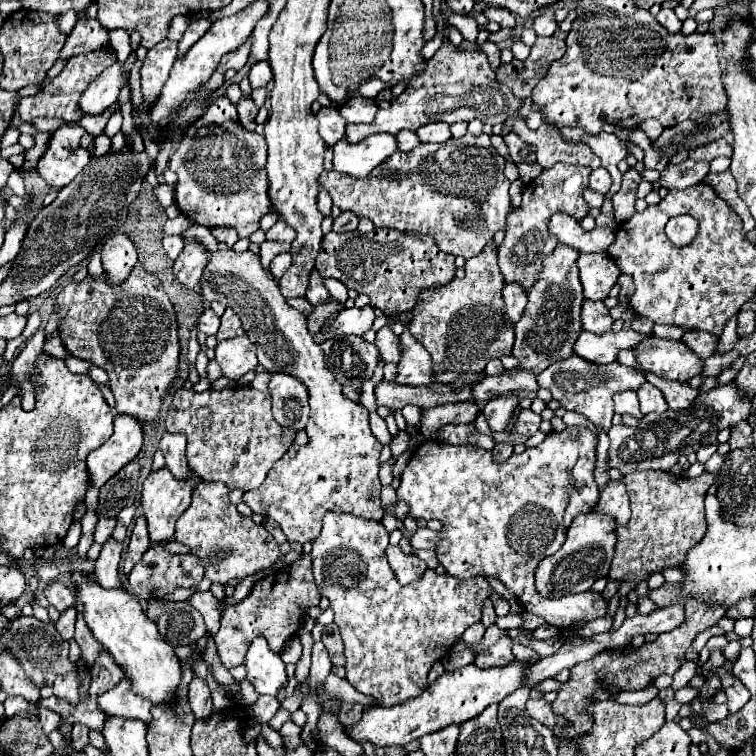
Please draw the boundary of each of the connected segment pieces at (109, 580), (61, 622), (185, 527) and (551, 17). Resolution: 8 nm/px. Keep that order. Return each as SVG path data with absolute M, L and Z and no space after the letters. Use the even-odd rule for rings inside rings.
M109 536L109 540L103 544L99 558L95 560L95 578L101 582L101 586L121 588L121 580L117 572L119 556L121 556L121 542Z
M71 606L71 608L67 608L67 610L61 614L61 618L55 622L55 628L57 628L57 632L61 634L63 640L71 640L71 638L73 638L75 620L77 620L77 610Z
M197 482L193 490L193 504L177 520L175 540L189 546L191 552L205 562L205 576L213 582L225 584L231 578L245 578L259 570L271 568L279 558L279 546L263 524L255 524L237 512L229 500L227 486L221 482Z
M545 10L539 18L533 20L533 30L537 32L537 36L553 36L557 30L555 14L551 10Z

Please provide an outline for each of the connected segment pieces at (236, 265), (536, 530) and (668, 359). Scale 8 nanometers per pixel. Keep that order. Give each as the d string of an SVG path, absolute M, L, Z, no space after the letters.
M219 244L219 246L221 246L221 250L211 254L209 266L205 268L205 278L201 282L203 284L201 296L207 302L217 300L223 306L231 306L233 310L237 310L237 314L245 326L245 334L249 336L249 340L257 348L259 364L265 366L269 372L285 372L285 374L295 376L299 382L303 382L309 392L309 406L311 406L311 416L307 422L309 442L305 446L291 446L283 454L283 458L279 458L279 462L273 464L273 468L267 474L267 480L259 488L243 494L243 502L255 514L261 514L265 518L273 518L275 522L279 522L287 540L299 542L299 544L313 542L319 536L325 512L335 512L335 514L349 512L349 514L361 516L365 520L379 522L385 514L381 508L381 500L379 500L381 484L379 484L379 476L377 476L379 474L379 454L381 454L383 444L373 436L373 432L369 428L369 412L363 406L359 406L353 400L343 396L341 384L335 380L335 376L325 366L323 350L313 342L313 336L307 330L305 314L287 306L271 272L263 270L259 256L255 256L249 250L243 254L237 254L237 252L229 250L225 244Z
M571 426L571 428L565 428L563 432L549 432L547 438L535 446L535 448L527 448L525 452L521 454L513 454L509 460L505 462L495 462L491 452L489 450L483 450L483 448L477 448L477 446L453 446L453 444L445 444L445 442L439 442L439 440L427 440L423 442L415 452L413 452L413 458L409 460L403 476L401 476L401 486L397 490L397 498L399 500L405 500L411 508L411 516L417 520L417 518L425 518L425 520L441 520L443 522L443 530L439 532L439 542L435 546L435 554L437 554L437 560L439 564L447 570L449 576L455 576L455 578L473 578L473 576L491 576L491 578L497 578L501 580L509 590L513 590L517 594L517 598L521 600L523 608L531 614L537 614L537 616L543 616L547 624L559 628L559 630L565 630L565 628L571 628L579 622L591 622L591 620L597 620L597 618L603 618L607 616L607 610L609 610L609 602L603 598L601 592L583 592L579 594L568 594L560 599L547 598L541 596L537 590L535 590L535 570L537 570L537 564L545 558L545 556L551 556L555 554L559 548L561 548L561 536L563 532L569 528L571 520L577 516L577 514L585 514L585 512L591 512L599 500L599 488L595 484L595 478L593 478L593 470L595 470L595 450L597 450L597 436L585 428L585 426Z
M647 338L637 346L639 366L647 372L653 372L667 380L689 382L699 376L703 370L703 360L697 358L683 340L665 340L665 338Z

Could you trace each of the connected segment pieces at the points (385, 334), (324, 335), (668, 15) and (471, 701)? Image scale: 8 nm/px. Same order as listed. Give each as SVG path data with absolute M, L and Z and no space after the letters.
M381 328L375 338L375 346L385 362L399 362L399 338L391 332L391 328Z
M371 306L343 310L335 318L335 322L329 326L329 330L314 335L314 341L320 345L323 340L327 340L331 336L343 336L343 334L345 336L349 336L349 334L363 336L365 332L371 330L373 320L375 320L375 314L373 314L373 308Z
M663 8L655 18L657 18L657 22L659 22L663 28L667 28L669 32L673 32L673 34L681 32L681 20L675 16L675 12L673 12L673 10Z
M515 660L513 664L501 668L479 670L475 664L469 664L465 668L445 672L433 684L429 684L425 694L417 698L405 700L391 708L387 706L367 708L355 726L345 726L345 734L355 742L371 742L375 746L395 746L395 744L405 746L413 740L419 740L425 734L477 718L489 704L499 704L505 696L517 690L523 684L525 670L527 664Z

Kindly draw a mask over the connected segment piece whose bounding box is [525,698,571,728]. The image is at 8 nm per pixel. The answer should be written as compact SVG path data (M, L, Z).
M543 698L541 700L529 700L526 703L525 710L531 718L547 724L549 728L555 728L555 726L569 726L571 722L559 714L555 714L551 710L551 704L547 704Z

